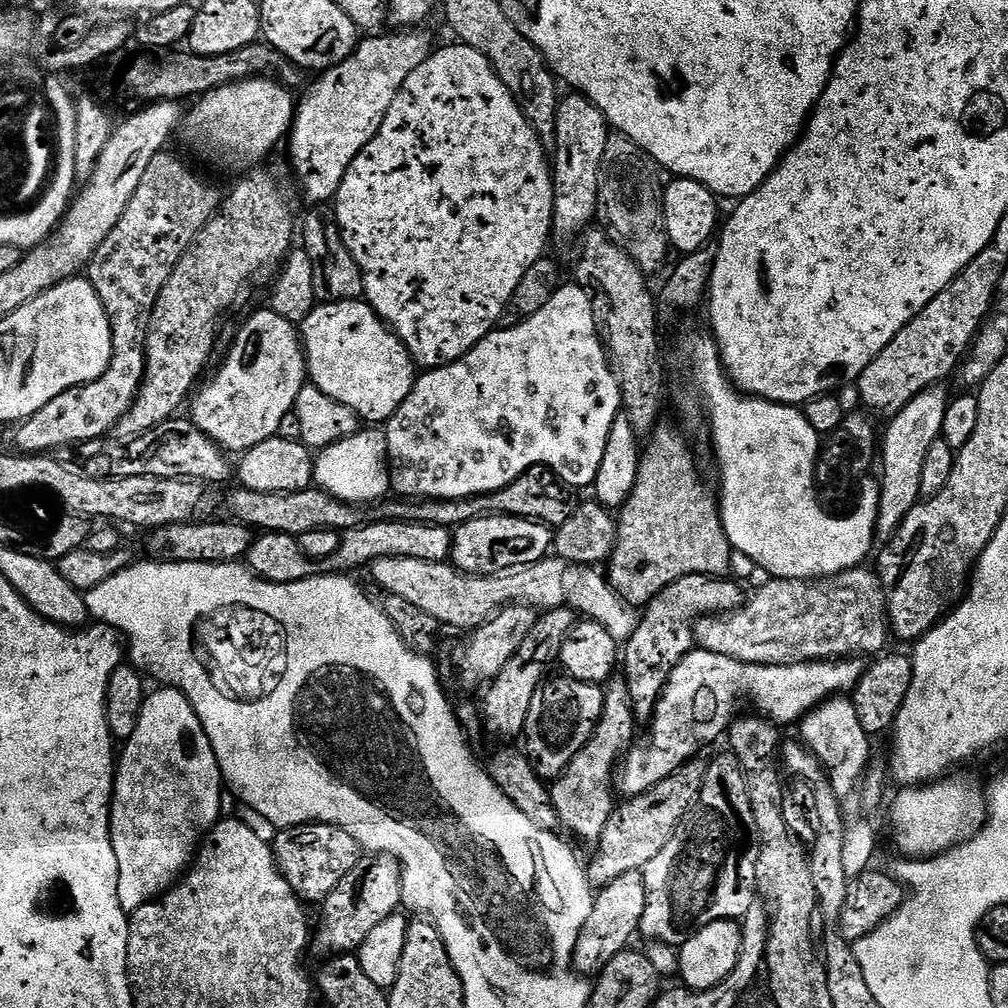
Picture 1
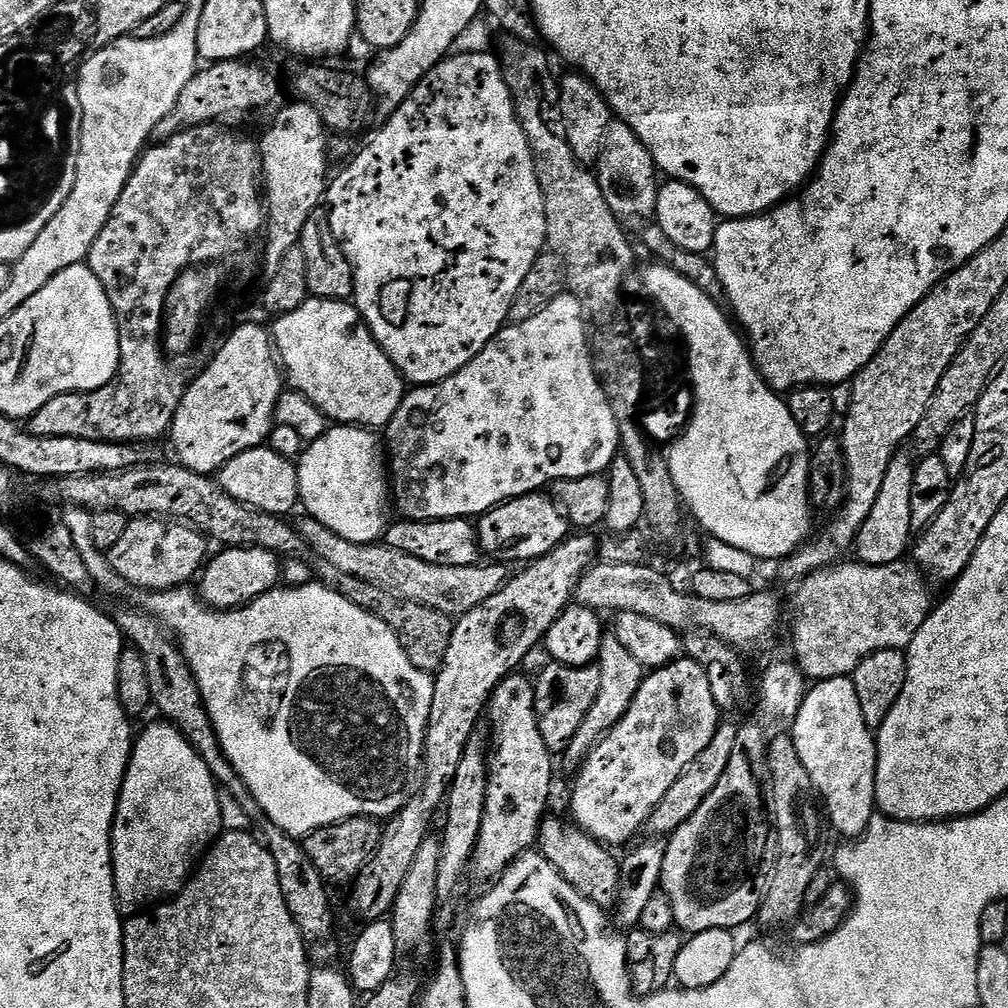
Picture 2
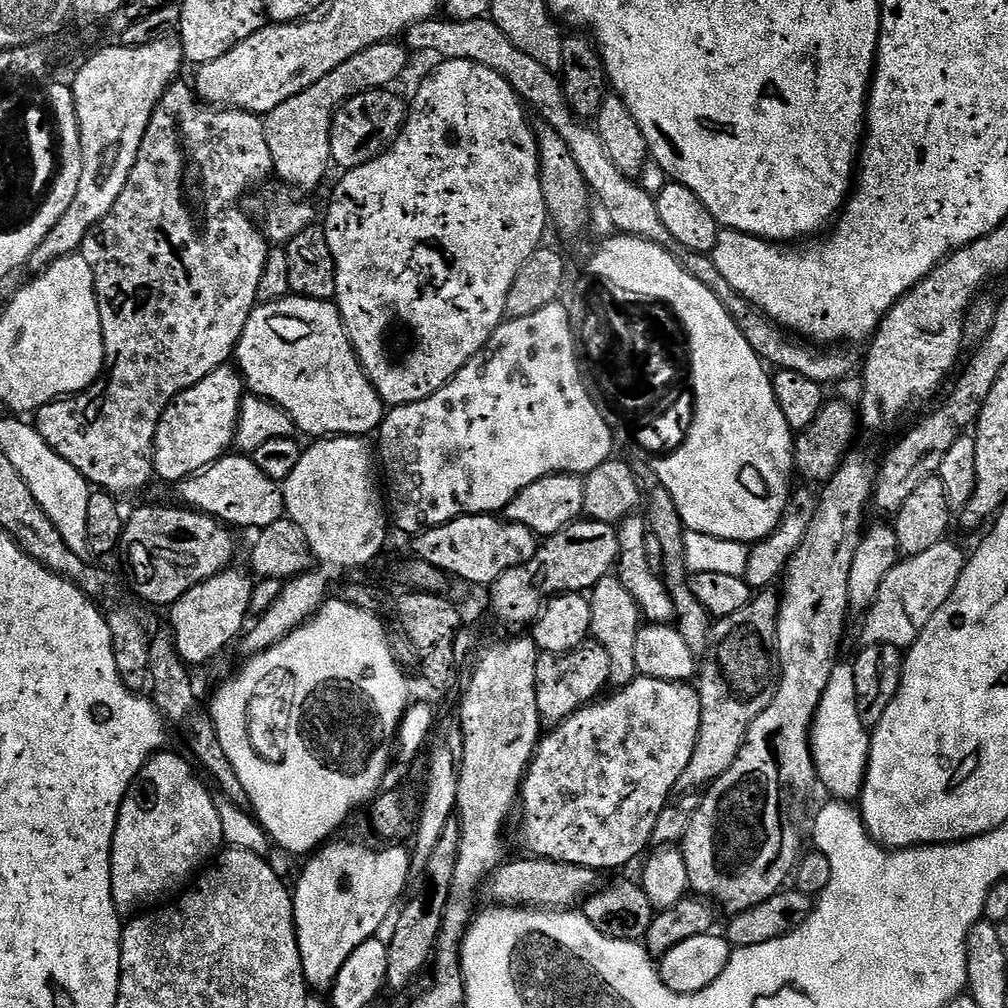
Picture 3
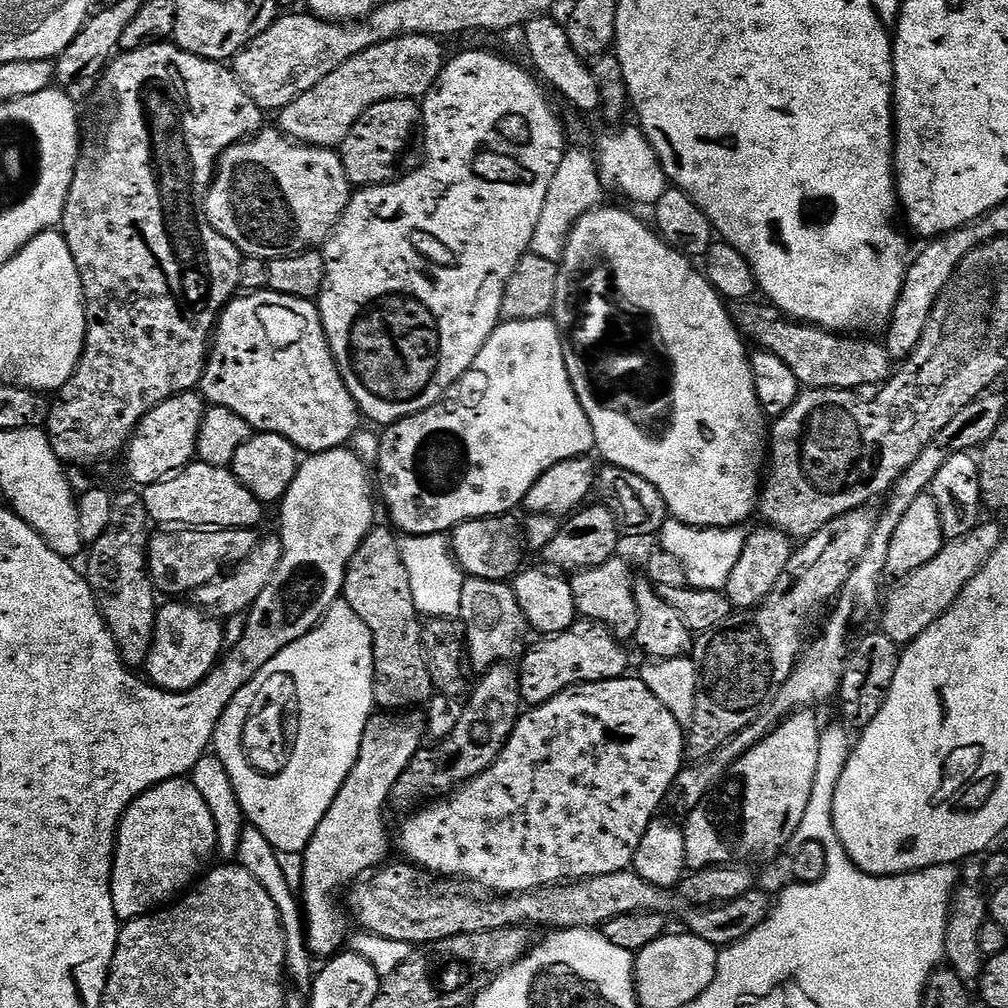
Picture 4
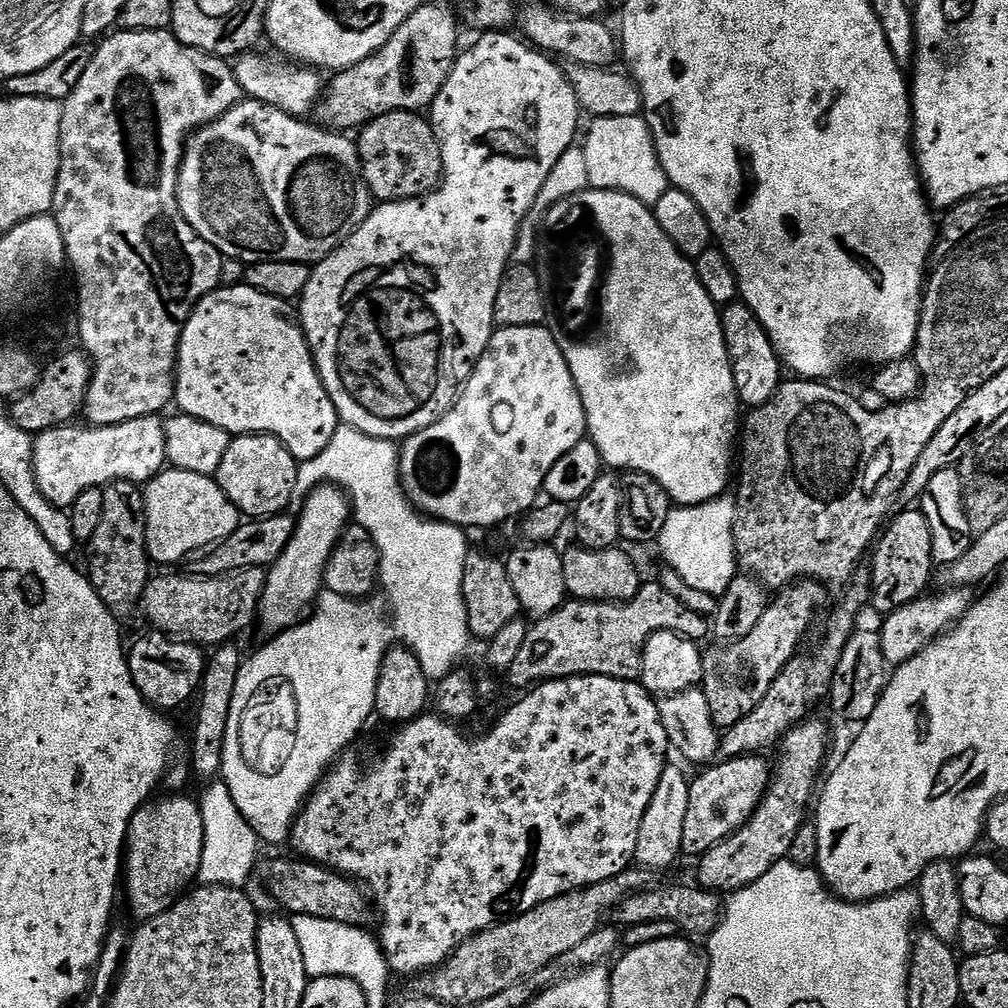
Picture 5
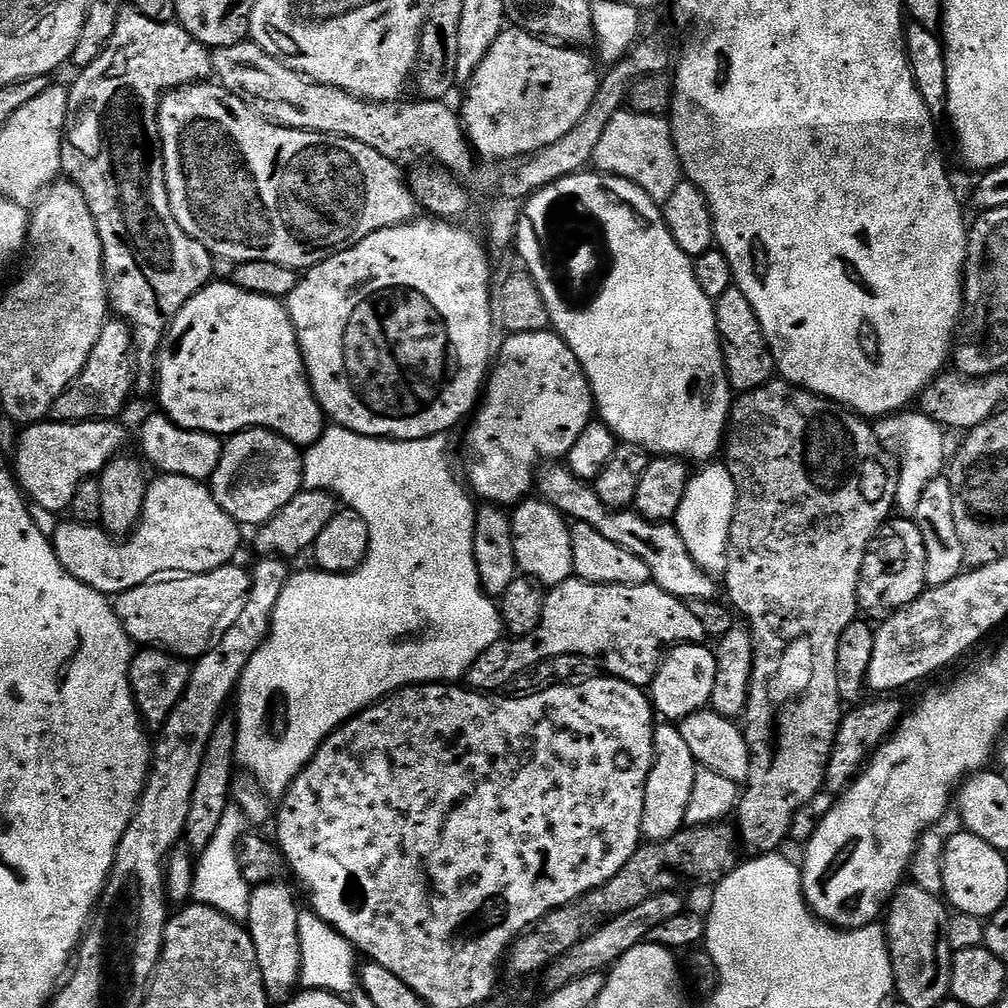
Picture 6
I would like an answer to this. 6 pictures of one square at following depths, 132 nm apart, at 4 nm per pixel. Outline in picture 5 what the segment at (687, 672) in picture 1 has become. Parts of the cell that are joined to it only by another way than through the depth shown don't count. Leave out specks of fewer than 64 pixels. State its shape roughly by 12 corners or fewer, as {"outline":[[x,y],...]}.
{"outline":[[636,680],[341,755],[290,844],[393,973],[633,863],[670,764]]}

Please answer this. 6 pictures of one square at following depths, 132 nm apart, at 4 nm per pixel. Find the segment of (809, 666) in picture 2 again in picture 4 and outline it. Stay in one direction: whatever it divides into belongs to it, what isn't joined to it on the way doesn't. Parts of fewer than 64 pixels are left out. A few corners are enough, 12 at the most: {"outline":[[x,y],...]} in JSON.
{"outline":[[981,524],[945,543],[882,604],[882,631],[911,644],[998,550]]}

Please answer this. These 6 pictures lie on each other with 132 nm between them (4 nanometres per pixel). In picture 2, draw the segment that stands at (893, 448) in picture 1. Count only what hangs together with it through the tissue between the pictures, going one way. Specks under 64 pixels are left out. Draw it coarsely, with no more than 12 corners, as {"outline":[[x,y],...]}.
{"outline":[[897,451],[854,556],[899,564],[914,529],[914,460]]}

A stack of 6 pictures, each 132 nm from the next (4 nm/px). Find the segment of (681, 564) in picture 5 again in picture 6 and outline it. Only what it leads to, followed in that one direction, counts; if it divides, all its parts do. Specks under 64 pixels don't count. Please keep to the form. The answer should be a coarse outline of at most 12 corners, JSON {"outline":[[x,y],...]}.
{"outline":[[727,467],[686,486],[674,527],[706,574],[723,574],[736,509]]}

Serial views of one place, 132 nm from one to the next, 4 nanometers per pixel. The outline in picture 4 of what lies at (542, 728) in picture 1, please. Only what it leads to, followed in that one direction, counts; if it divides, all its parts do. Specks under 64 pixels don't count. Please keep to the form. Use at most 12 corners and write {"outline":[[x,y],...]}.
{"outline":[[577,618],[518,664],[525,705],[576,684],[618,680],[625,645]]}

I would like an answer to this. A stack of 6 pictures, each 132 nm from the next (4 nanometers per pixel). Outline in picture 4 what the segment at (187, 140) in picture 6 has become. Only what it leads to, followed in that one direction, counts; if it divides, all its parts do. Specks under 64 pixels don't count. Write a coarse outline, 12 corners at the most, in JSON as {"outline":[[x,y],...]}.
{"outline":[[275,127],[220,155],[202,211],[245,257],[323,245],[339,151]]}

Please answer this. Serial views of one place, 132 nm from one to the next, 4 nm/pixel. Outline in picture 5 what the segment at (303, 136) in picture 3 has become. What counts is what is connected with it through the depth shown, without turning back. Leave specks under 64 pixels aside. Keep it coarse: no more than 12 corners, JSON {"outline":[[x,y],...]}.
{"outline":[[429,2],[331,77],[319,123],[356,130],[431,109],[460,28]]}

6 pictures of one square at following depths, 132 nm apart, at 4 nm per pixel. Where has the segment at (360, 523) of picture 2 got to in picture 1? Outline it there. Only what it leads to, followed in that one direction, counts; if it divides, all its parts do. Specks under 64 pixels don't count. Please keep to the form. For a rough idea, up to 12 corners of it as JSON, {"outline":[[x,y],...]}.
{"outline":[[365,427],[315,457],[315,487],[353,506],[389,495],[388,434]]}

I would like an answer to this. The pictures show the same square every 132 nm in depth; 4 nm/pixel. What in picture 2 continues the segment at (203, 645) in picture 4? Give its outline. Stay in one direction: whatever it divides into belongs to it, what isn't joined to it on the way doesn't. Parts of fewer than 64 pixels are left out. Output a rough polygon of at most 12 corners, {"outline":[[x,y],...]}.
{"outline":[[224,548],[205,563],[198,595],[243,608],[281,583],[281,557]]}

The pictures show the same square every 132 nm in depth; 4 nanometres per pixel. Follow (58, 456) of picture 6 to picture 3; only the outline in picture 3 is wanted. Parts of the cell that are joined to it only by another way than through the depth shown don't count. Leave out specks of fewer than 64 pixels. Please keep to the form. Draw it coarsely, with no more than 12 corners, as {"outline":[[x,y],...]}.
{"outline":[[225,366],[160,419],[154,472],[179,482],[233,447],[246,395]]}

